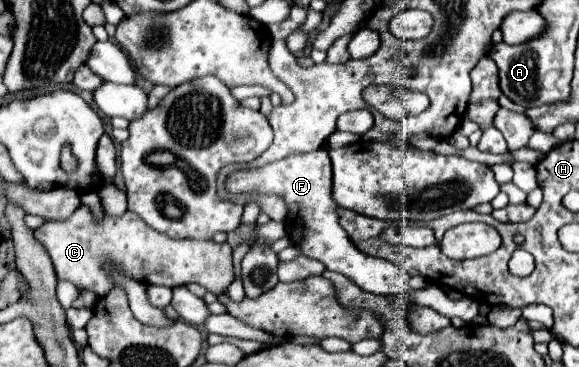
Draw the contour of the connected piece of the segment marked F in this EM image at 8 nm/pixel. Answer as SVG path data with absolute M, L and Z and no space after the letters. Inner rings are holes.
M319 148L305 154L293 154L281 160L275 160L271 164L265 164L255 170L237 170L227 176L225 188L229 194L275 194L281 196L287 204L287 218L285 228L291 238L291 242L301 250L303 256L319 260L327 270L339 272L353 280L359 288L371 294L381 296L403 296L407 294L409 300L413 300L419 306L429 306L437 312L443 312L449 318L463 318L467 324L477 316L477 302L469 296L463 300L451 300L439 288L437 284L429 282L425 288L415 290L409 286L409 276L405 270L397 268L395 264L389 264L387 260L373 258L369 254L363 254L359 248L353 246L347 232L339 224L337 216L337 202L333 200L333 172L331 172L331 160L327 148Z

